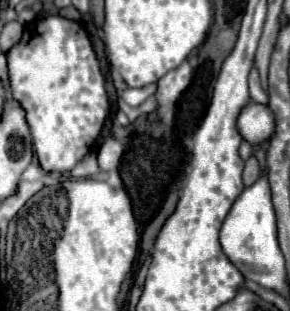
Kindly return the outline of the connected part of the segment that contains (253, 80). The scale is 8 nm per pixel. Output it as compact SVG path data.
M252 69L252 73L250 73L250 97L252 97L254 103L260 103L260 105L268 103L268 95L260 87L260 79L258 79L258 71L256 69Z

